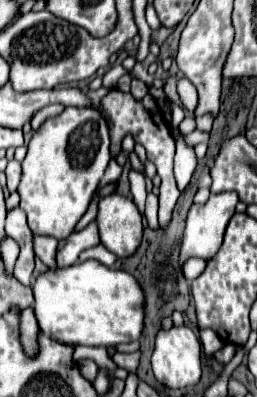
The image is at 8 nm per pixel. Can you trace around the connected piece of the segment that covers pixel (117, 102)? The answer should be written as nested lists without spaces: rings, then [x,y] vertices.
[[[110,90],[104,100],[102,100],[102,108],[106,110],[108,118],[110,118],[110,136],[112,136],[112,156],[116,156],[120,152],[120,142],[122,138],[130,132],[134,136],[136,142],[140,142],[144,148],[146,148],[146,156],[150,162],[154,162],[156,170],[158,170],[158,176],[162,178],[162,184],[160,184],[160,210],[158,210],[158,222],[160,222],[160,228],[168,228],[170,220],[172,220],[172,212],[174,212],[174,206],[176,206],[176,200],[180,196],[178,188],[176,188],[176,180],[174,180],[174,174],[172,174],[172,158],[174,158],[174,150],[176,150],[176,144],[174,144],[174,138],[172,138],[172,132],[168,128],[168,124],[162,120],[162,114],[158,110],[158,104],[154,102],[152,96],[146,96],[142,102],[134,100],[130,92],[120,92],[120,90]]]

